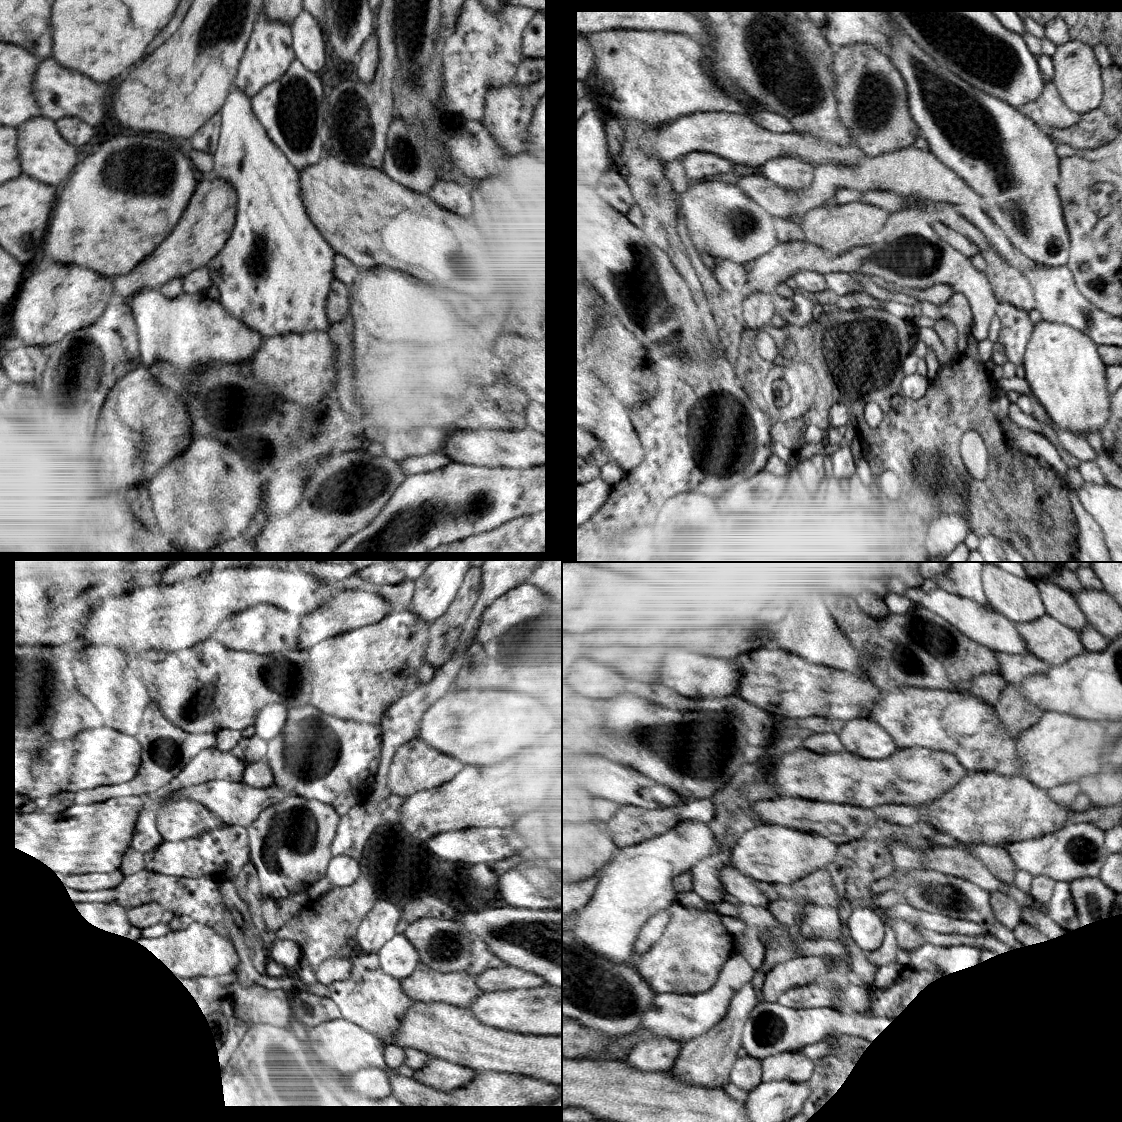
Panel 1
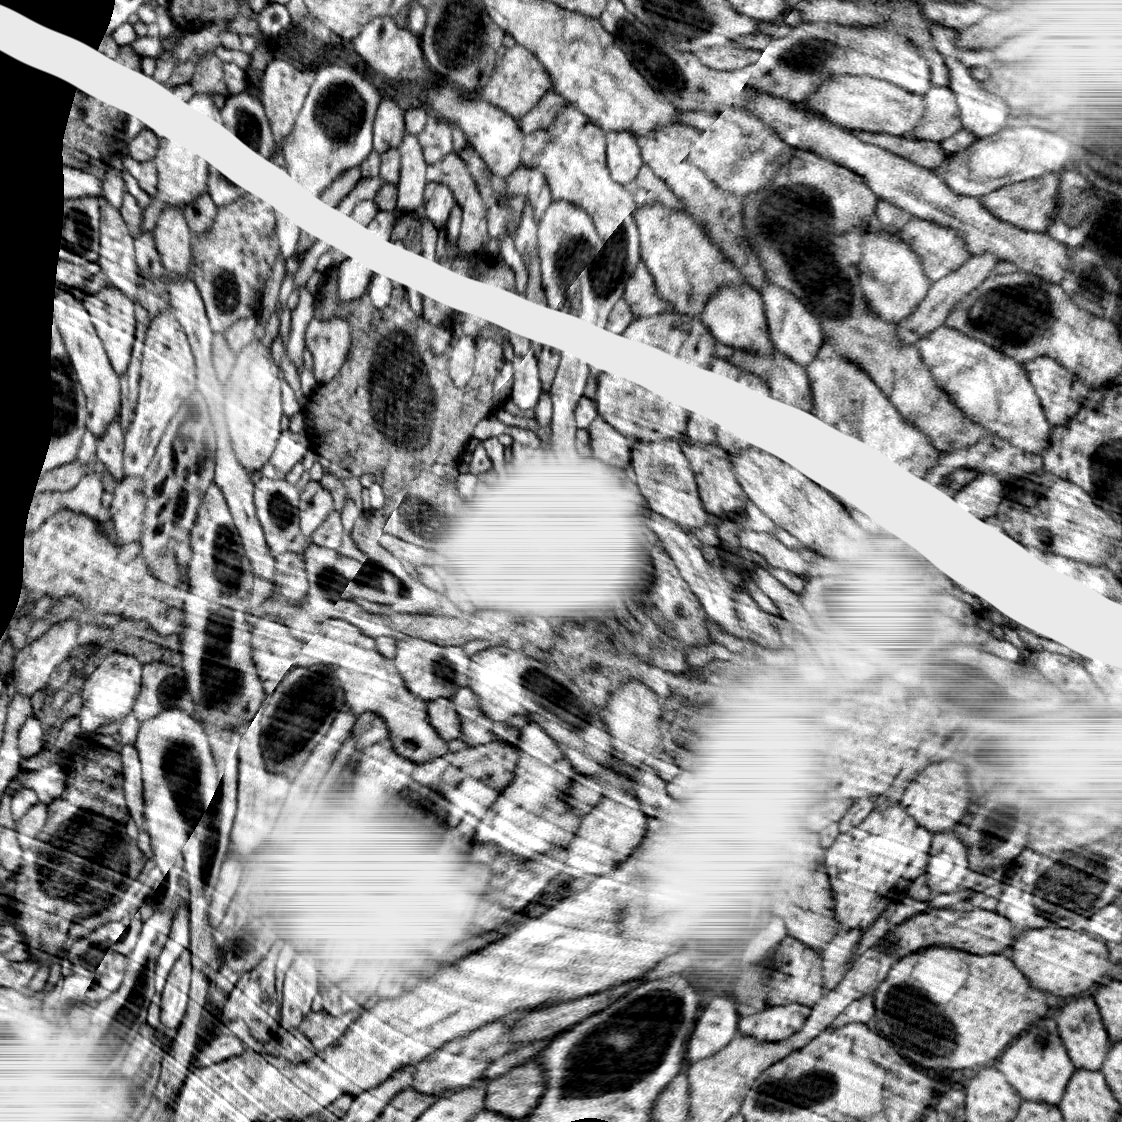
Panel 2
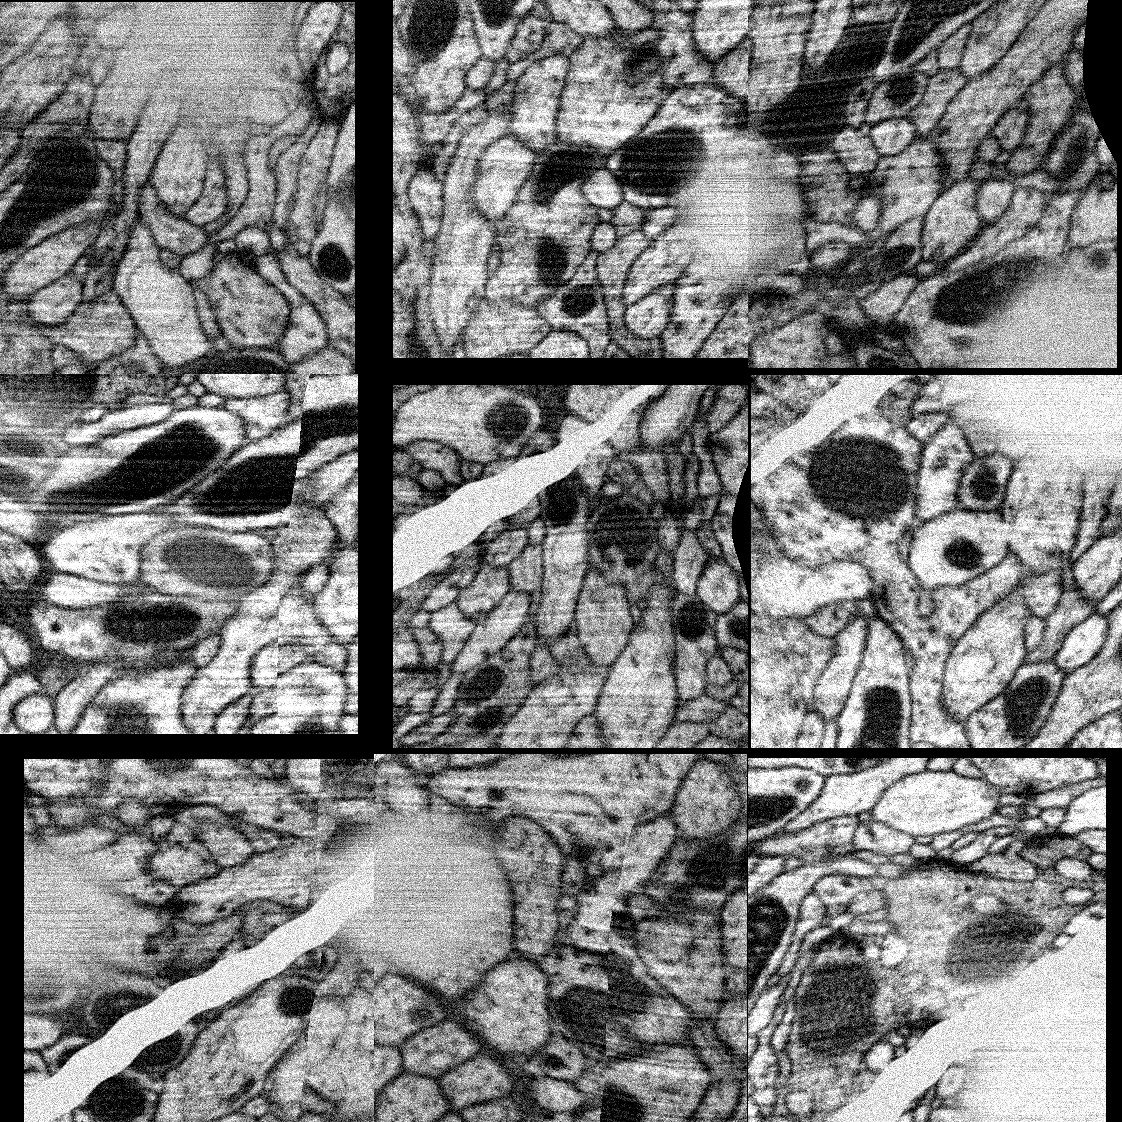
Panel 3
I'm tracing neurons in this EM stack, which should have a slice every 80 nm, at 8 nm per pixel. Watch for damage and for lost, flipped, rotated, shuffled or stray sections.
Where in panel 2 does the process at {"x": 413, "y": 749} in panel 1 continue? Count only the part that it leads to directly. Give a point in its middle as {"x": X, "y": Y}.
{"x": 1063, "y": 393}

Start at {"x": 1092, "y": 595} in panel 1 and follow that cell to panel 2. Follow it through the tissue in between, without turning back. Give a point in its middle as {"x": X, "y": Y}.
{"x": 389, "y": 126}

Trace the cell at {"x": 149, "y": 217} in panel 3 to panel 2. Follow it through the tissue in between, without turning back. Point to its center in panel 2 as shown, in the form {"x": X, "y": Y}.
{"x": 942, "y": 121}

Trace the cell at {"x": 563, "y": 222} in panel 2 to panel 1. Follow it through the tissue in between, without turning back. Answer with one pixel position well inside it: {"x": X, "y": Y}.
{"x": 806, "y": 630}

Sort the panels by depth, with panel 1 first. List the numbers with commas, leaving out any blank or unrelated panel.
1, 3, 2

